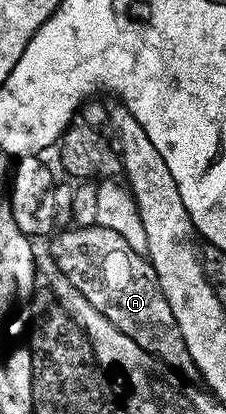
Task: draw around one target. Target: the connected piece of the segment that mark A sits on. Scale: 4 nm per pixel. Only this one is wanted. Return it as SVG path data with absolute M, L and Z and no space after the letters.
M100 224L92 228L73 227L54 236L50 254L58 270L70 278L70 286L83 294L98 314L110 318L126 338L134 338L142 350L163 360L173 372L196 372L190 350L186 350L182 339L182 330L178 330L178 322L174 322L170 302L166 302L166 294L162 294L162 286L158 286L158 274L154 274L154 266L145 253L135 252L122 234L114 234L114 230Z

